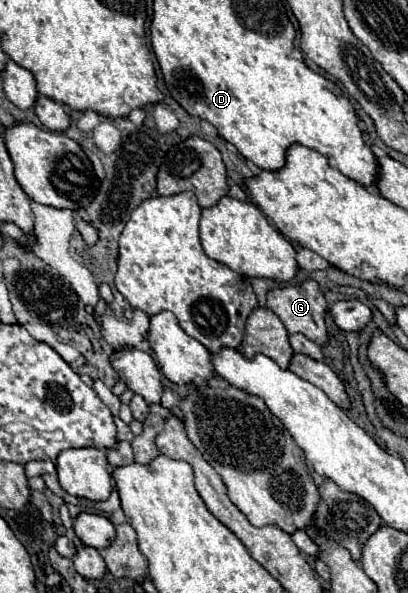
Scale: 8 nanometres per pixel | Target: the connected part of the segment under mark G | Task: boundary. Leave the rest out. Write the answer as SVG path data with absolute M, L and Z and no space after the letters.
M307 279L303 283L297 285L287 285L287 287L279 287L267 293L267 307L277 313L277 317L283 321L285 329L289 333L303 333L305 337L309 337L311 341L325 345L327 343L327 327L325 327L325 313L327 313L327 301L323 297L323 291L319 287L317 281Z

